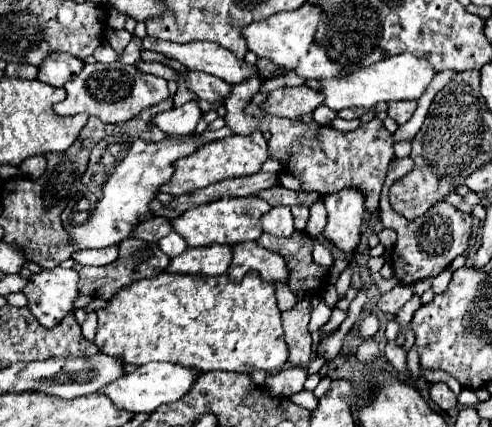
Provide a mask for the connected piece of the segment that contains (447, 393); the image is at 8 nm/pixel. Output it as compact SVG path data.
M443 381L433 383L431 389L429 389L429 393L431 393L433 403L439 405L439 409L443 409L443 411L449 411L451 407L457 405L457 397L453 395L453 391L451 391L451 389L447 387L447 383L443 383Z

